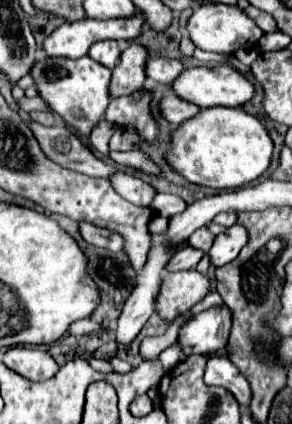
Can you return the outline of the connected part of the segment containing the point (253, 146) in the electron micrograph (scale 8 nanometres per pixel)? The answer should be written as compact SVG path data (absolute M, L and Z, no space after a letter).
M207 108L195 118L183 122L169 150L171 166L189 182L207 188L241 188L261 178L273 154L273 140L267 128L253 116L237 108Z

